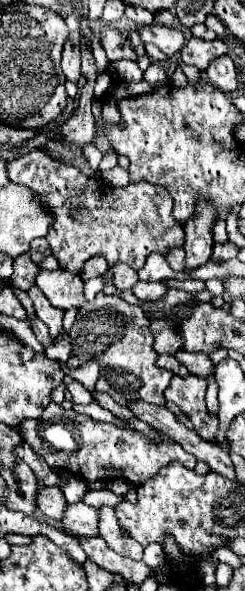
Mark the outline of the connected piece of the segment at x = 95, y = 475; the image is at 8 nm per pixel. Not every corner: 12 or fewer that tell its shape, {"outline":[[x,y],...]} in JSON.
{"outline":[[75,415],[75,451],[49,447],[47,419],[19,425],[51,467],[85,481],[145,483],[183,449]]}

